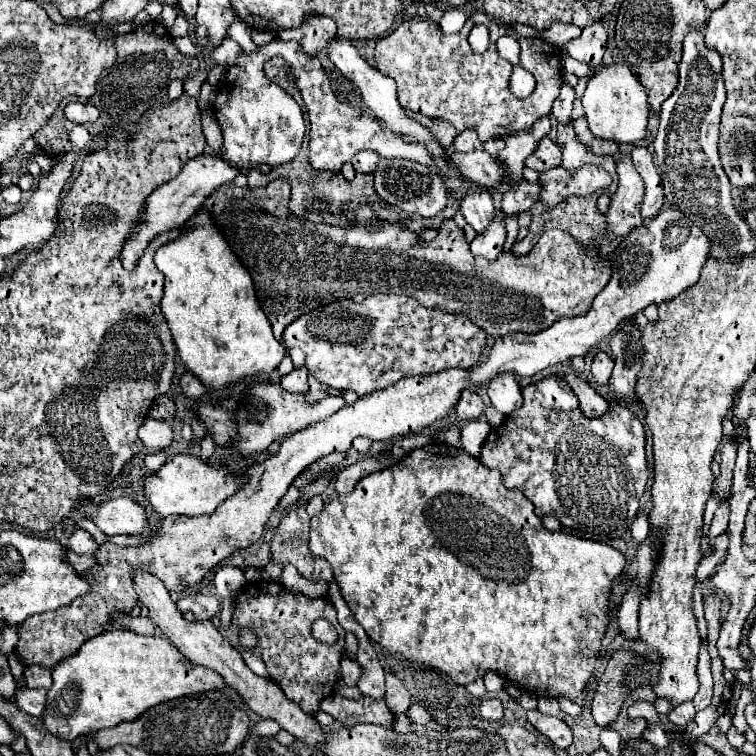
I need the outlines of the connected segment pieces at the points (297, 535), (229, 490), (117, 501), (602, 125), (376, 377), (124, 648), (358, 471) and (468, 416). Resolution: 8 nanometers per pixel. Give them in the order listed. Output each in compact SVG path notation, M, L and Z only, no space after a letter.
M294 506L282 520L270 544L270 560L278 564L292 564L306 580L324 580L332 584L332 568L324 558L312 558L308 548L308 526L310 516L306 514L306 506Z
M178 454L172 460L168 460L160 470L156 470L150 476L144 476L144 496L148 504L160 514L160 516L172 516L172 514L184 514L184 516L202 516L212 514L214 508L228 496L232 496L244 480L240 480L238 474L228 474L222 466L204 464L196 456Z
M80 498L78 510L108 536L144 534L148 528L144 508L130 498L114 498L100 506L94 506L90 498Z
M624 64L600 66L588 80L582 106L596 138L612 140L616 144L636 144L646 136L648 124L648 92L636 74Z
M376 294L368 296L362 304L356 304L352 300L338 300L300 316L286 328L284 346L298 346L304 350L306 366L320 384L338 390L352 390L358 394L358 398L364 398L376 390L394 386L400 378L406 376L426 376L444 372L448 368L474 368L480 362L482 352L486 348L486 332L464 316L424 308L414 298L396 294Z
M110 628L104 634L86 640L74 656L60 660L60 664L56 664L52 668L52 680L54 682L48 690L46 708L44 708L44 714L40 720L46 728L46 732L50 732L52 736L66 740L66 742L74 742L76 738L92 736L94 732L98 732L102 728L112 728L120 722L138 718L144 710L148 710L160 702L196 694L196 692L226 688L220 674L212 672L210 668L194 666L192 662L188 662L176 650L176 646L172 642L168 642L164 636L148 638L148 636L140 636L136 632L120 630L120 628Z
M366 458L366 460L360 460L360 462L356 462L356 464L352 464L352 466L346 466L340 474L338 474L338 478L336 478L336 490L340 492L340 494L348 494L348 492L352 492L354 490L354 486L358 484L358 480L362 480L364 476L368 476L368 474L372 474L372 472L376 472L376 470L382 470L382 468L386 468L386 466L390 466L390 462L397 462L397 460L387 460L386 464L380 464L380 462L372 462L372 458Z
M462 390L462 396L460 396L458 404L456 404L458 418L462 418L462 420L476 420L476 418L482 416L482 412L484 412L482 398L476 392Z

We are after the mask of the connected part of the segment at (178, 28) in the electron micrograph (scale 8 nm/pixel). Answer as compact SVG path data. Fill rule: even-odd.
M178 14L178 18L174 20L174 24L170 26L170 36L172 38L176 38L176 36L186 36L188 34L188 22L186 22L186 18L182 16L182 14Z

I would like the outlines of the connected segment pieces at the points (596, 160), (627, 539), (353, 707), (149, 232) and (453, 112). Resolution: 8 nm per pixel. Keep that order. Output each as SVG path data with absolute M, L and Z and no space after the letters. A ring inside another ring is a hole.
M558 124L558 136L556 136L556 144L562 148L562 168L568 170L570 174L576 172L578 168L582 168L584 164L596 164L602 166L604 170L608 170L612 174L612 178L616 178L616 166L614 166L614 158L610 156L598 156L592 154L578 138L576 132L572 130L572 124Z
M548 376L522 390L524 404L512 412L498 428L492 428L480 454L480 462L488 468L496 468L502 474L506 488L516 488L534 504L534 512L542 516L554 516L560 522L560 530L582 536L594 542L614 546L624 552L628 562L636 554L636 544L630 536L630 526L640 508L640 496L644 494L648 480L648 464L644 450L644 426L628 406L622 406L622 414L608 412L608 418L588 420L580 414L576 396L560 376Z
M334 694L332 698L322 700L320 710L332 714L342 726L356 726L362 722L378 724L378 726L392 726L392 712L384 704L384 700L374 700L362 696L360 700L348 700L340 694Z
M202 154L198 158L192 158L182 168L182 172L176 178L172 178L168 184L162 184L160 188L156 188L148 196L146 206L144 206L144 214L140 218L140 228L132 236L128 236L126 242L124 242L124 246L122 246L122 252L120 252L122 266L126 270L134 270L138 266L140 256L144 254L144 250L148 248L148 244L156 236L160 236L162 232L174 230L174 228L182 228L184 222L202 206L204 198L208 198L218 186L232 182L238 174L240 174L238 168L234 168L232 164L228 164L226 160L222 160L218 156L206 156L206 154Z
M484 12L472 14L464 28L450 36L432 20L406 20L392 34L382 38L374 52L376 68L396 82L406 110L446 120L458 132L472 128L478 132L480 142L508 136L512 132L524 132L536 118L550 114L552 102L558 98L560 86L564 84L558 54L560 50L542 38L524 38L510 26L492 22ZM476 22L486 22L490 28L490 48L484 54L474 54L468 44L468 34ZM502 34L512 34L512 38L520 42L520 66L536 78L534 94L524 100L508 90L512 64L496 52L496 40Z

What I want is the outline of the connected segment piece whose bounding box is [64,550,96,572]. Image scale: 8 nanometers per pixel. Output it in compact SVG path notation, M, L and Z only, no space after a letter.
M66 550L64 560L66 560L70 566L74 566L76 572L84 572L84 570L88 570L88 568L92 568L92 566L96 564L94 556L88 556L88 554L84 554L84 556L76 556L72 550Z

